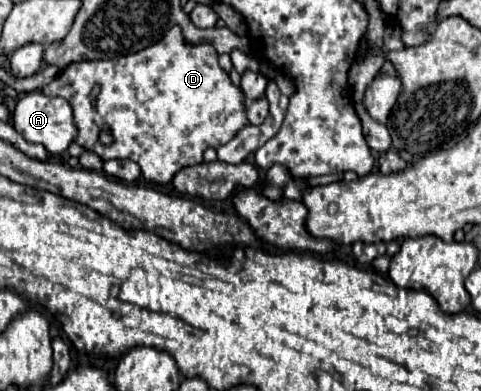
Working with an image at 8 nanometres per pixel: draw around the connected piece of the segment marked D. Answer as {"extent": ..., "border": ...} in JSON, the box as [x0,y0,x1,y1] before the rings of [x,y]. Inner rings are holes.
{"extent":[41,27,249,183],"border":[[[173,27],[159,43],[133,53],[123,55],[115,59],[97,59],[97,61],[77,61],[71,63],[59,77],[55,77],[49,85],[45,85],[41,91],[51,97],[65,97],[75,115],[75,123],[79,129],[77,143],[85,149],[97,153],[103,161],[109,159],[131,159],[139,163],[143,177],[151,183],[169,183],[173,175],[181,167],[197,165],[203,161],[205,149],[221,147],[227,141],[231,141],[245,125],[249,125],[247,119],[247,107],[245,107],[245,93],[235,87],[229,79],[229,75],[219,67],[217,61],[219,53],[213,45],[189,45],[183,41],[181,29]],[[89,83],[99,83],[101,93],[97,107],[89,103]],[[107,125],[111,133],[115,133],[115,143],[111,147],[105,147],[99,143],[101,127]]]}

